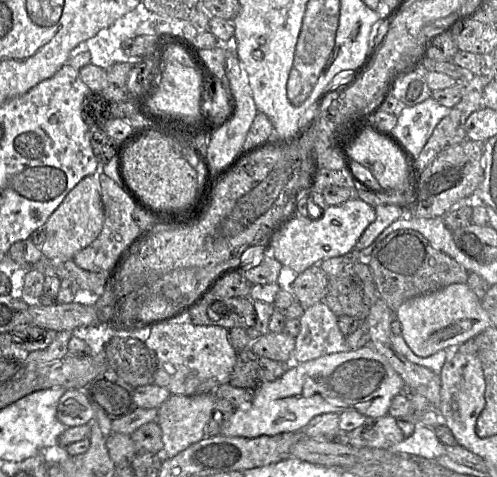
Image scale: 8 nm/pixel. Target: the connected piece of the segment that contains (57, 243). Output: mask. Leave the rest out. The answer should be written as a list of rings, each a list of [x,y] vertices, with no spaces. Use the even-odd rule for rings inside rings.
[[[88,175],[78,182],[44,224],[46,239],[41,250],[45,258],[72,259],[99,236],[104,223],[99,176]]]

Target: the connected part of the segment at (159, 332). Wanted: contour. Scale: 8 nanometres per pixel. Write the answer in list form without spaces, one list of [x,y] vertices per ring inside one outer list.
[[[168,321],[152,326],[144,343],[156,357],[153,383],[166,388],[173,395],[213,393],[219,386],[229,383],[237,359],[228,329],[222,326]]]

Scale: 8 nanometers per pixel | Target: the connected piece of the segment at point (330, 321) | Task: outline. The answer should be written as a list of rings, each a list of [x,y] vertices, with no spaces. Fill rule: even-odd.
[[[323,301],[317,302],[305,308],[300,316],[300,331],[295,337],[292,363],[298,364],[314,360],[330,354],[349,351],[346,344],[346,336],[342,334],[338,326],[338,316]]]

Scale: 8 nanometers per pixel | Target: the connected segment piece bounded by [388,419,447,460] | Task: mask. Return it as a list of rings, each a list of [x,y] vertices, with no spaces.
[[[417,419],[413,433],[389,447],[388,451],[394,455],[410,455],[435,460],[445,454],[446,446],[440,442],[434,428],[424,425]]]

